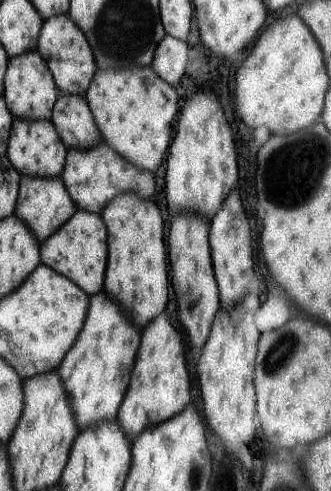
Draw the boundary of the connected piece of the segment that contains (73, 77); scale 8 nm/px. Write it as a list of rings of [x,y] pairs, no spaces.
[[[60,14],[60,16],[52,16],[48,20],[43,20],[37,51],[53,74],[60,94],[85,96],[96,74],[97,64],[84,32],[72,22],[69,14]]]

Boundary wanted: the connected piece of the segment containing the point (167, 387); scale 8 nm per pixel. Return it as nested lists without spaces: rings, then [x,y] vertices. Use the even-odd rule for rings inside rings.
[[[162,312],[152,322],[148,322],[148,326],[141,332],[142,344],[132,372],[132,382],[118,410],[120,430],[124,430],[128,436],[136,436],[140,430],[168,420],[192,400],[192,378],[186,360],[187,344],[184,344],[184,336],[175,326],[173,318],[168,318],[168,314]]]

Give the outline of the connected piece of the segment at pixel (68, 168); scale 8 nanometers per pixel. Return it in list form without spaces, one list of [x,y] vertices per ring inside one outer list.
[[[104,140],[90,150],[70,148],[61,177],[77,208],[92,214],[102,214],[102,210],[108,206],[108,202],[112,202],[112,198],[116,198],[118,194],[123,192],[136,194],[136,196],[145,199],[150,198],[156,192],[154,190],[154,174],[150,170],[142,170],[130,164],[124,156],[120,156]]]

